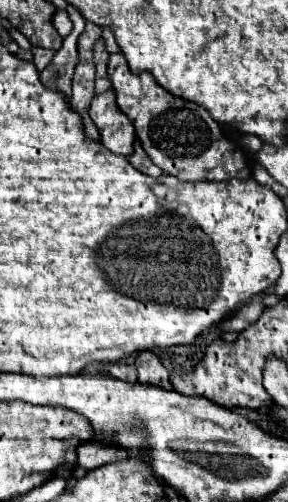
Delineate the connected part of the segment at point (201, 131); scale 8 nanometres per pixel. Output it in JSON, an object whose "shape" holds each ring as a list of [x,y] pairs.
{"shape":[[[122,52],[110,56],[108,76],[116,90],[116,102],[120,110],[132,120],[142,148],[166,174],[186,182],[250,178],[250,166],[246,158],[232,146],[230,140],[224,138],[220,124],[202,106],[196,110],[186,100],[168,94],[148,72],[132,74]]]}

